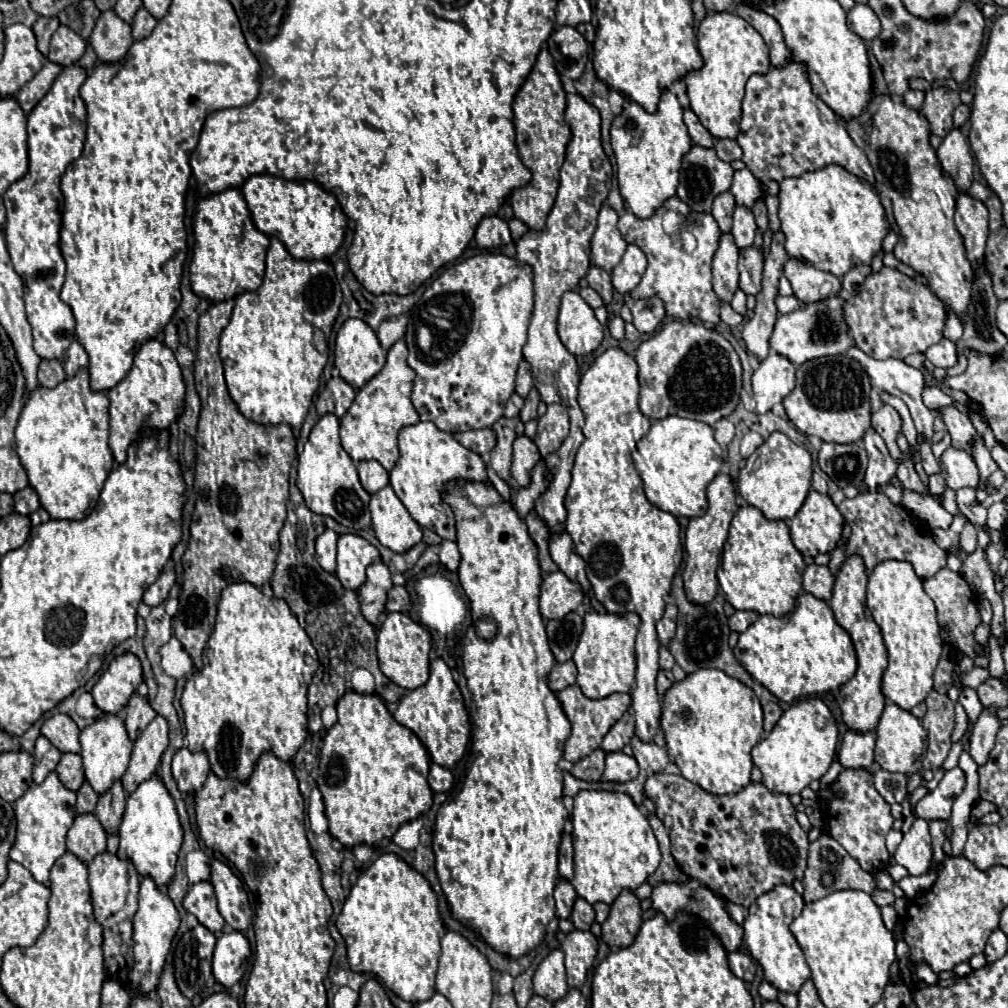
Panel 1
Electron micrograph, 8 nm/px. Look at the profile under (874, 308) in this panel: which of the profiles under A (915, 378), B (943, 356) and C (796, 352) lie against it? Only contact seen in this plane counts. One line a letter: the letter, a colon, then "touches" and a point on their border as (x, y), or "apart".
A: touches (876, 358)
B: touches (932, 344)
C: touches (846, 324)

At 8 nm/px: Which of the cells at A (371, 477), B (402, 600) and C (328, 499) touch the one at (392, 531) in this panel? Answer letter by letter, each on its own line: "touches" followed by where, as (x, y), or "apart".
A: touches (380, 489)
B: apart
C: touches (369, 511)

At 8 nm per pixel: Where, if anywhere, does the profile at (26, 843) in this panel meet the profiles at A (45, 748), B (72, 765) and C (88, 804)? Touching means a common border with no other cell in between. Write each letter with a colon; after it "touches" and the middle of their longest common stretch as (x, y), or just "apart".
A: touches (44, 778)
B: touches (62, 782)
C: touches (75, 801)

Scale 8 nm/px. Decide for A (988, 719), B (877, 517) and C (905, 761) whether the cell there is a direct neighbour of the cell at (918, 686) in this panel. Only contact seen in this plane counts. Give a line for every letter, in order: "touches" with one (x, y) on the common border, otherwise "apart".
A: apart
B: touches (899, 559)
C: touches (897, 705)

